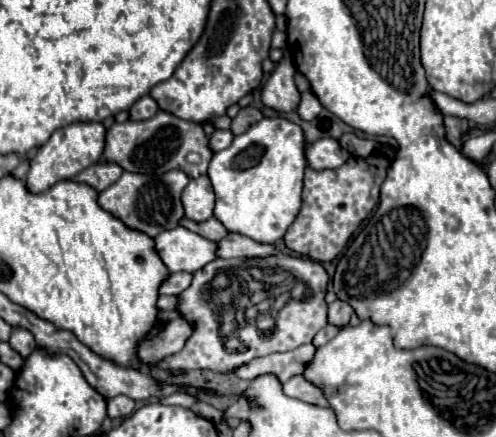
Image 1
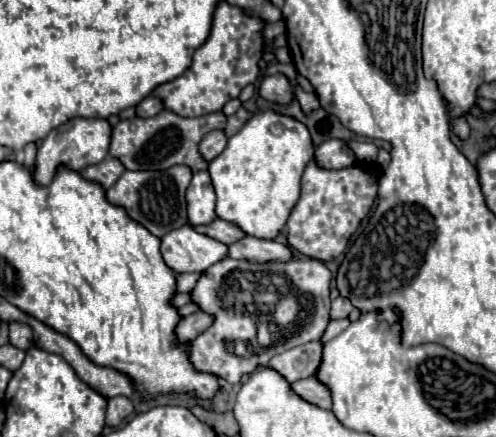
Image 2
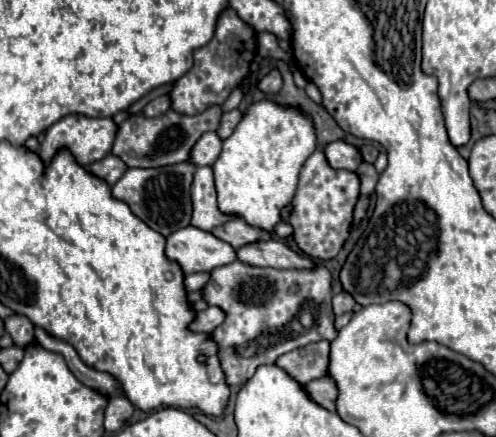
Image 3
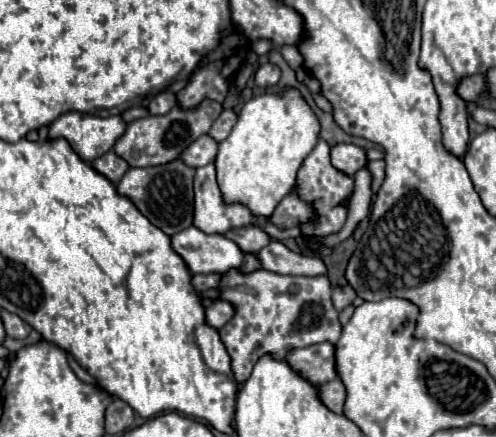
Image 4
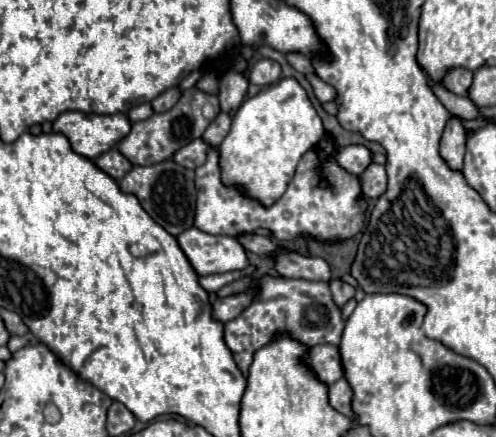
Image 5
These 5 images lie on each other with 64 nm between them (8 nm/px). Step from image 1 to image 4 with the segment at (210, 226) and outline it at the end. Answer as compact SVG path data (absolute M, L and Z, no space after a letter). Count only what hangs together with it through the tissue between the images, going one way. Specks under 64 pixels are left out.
M242 226L234 228L224 234L226 238L232 238L242 252L258 252L270 242L270 236L260 226Z

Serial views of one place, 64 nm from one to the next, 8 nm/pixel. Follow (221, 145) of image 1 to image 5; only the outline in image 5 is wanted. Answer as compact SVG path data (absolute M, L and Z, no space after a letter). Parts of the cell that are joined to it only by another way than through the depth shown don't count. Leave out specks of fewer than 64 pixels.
M198 138L198 140L192 140L190 144L186 144L184 148L180 148L180 152L176 152L176 156L172 156L172 160L186 168L198 168L206 162L208 150L210 150L210 144L204 142L202 138Z

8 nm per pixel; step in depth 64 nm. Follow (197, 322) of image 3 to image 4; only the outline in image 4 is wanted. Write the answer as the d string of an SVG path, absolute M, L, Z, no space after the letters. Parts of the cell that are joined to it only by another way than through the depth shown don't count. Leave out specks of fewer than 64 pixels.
M216 300L212 302L210 308L206 308L206 324L218 330L232 318L232 314L234 314L234 308L228 302Z

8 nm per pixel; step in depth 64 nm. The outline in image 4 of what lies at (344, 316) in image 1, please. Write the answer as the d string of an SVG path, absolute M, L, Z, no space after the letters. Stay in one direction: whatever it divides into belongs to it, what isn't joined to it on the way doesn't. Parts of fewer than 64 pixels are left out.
M350 286L334 288L334 292L332 292L332 302L334 302L334 308L338 312L342 312L346 306L350 306L354 302L354 298L356 298L356 294L354 294L354 290Z

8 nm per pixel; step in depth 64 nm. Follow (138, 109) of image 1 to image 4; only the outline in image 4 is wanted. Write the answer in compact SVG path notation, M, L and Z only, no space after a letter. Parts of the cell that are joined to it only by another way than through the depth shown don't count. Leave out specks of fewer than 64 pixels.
M166 92L166 94L158 94L156 98L152 98L152 102L148 104L148 112L154 116L162 116L174 106L176 106L176 96L172 92Z

